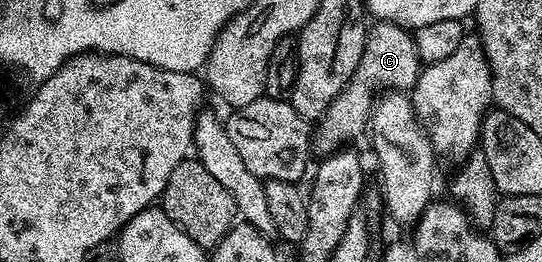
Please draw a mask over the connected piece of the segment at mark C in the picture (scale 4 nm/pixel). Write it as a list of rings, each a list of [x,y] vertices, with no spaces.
[[[375,21],[366,31],[364,52],[360,56],[360,64],[348,80],[346,87],[328,104],[328,108],[317,119],[312,130],[312,146],[319,155],[333,154],[334,151],[343,149],[353,138],[367,133],[370,124],[370,113],[380,91],[410,92],[413,91],[416,80],[420,76],[424,63],[416,52],[414,35],[404,29],[400,24]]]

